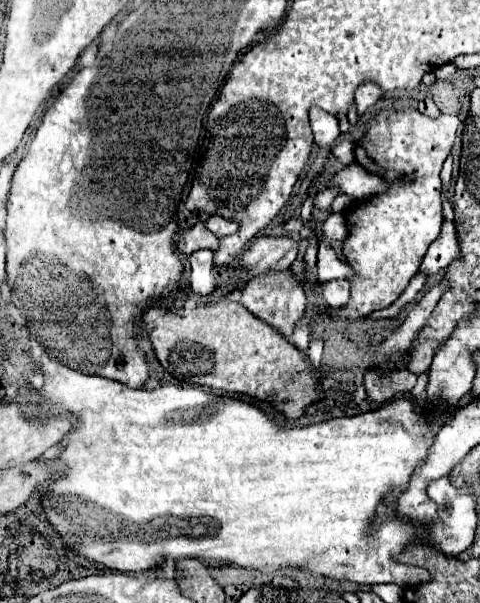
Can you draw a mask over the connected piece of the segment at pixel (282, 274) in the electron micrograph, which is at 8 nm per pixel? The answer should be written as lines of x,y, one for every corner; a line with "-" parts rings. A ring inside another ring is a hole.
285,269
285,271
267,271
259,277
253,277
247,287
241,291
241,303
257,317
261,317
263,321
267,321
269,325
273,325
275,329
279,329
285,337
289,337
293,333
293,327
297,325
297,321
303,317
309,301
307,301
307,293
301,287
301,281
291,273
293,269

